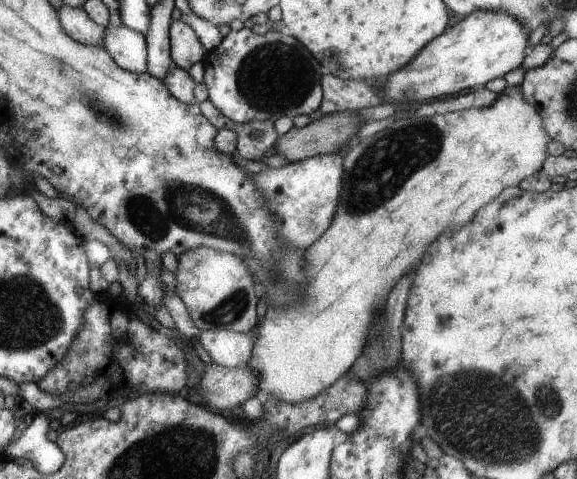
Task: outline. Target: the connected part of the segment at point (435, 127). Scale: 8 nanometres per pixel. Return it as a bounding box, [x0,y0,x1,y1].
[248,86,551,403]

